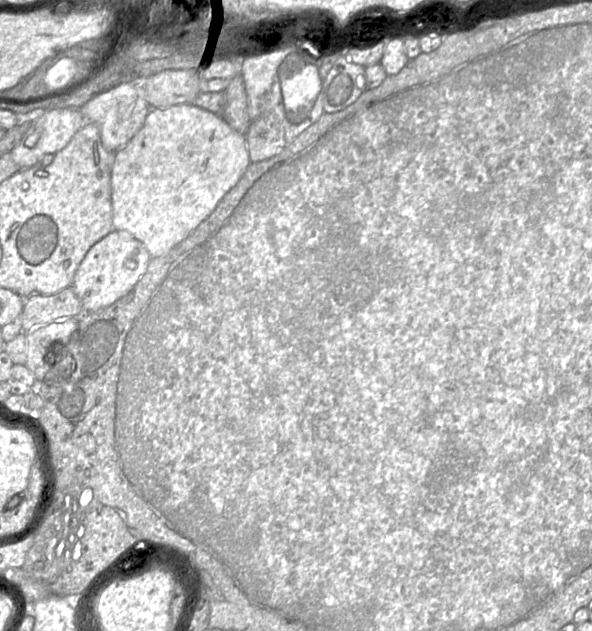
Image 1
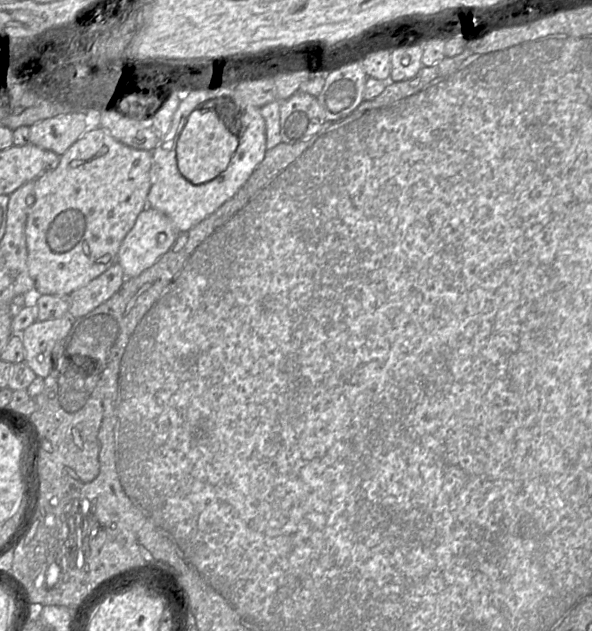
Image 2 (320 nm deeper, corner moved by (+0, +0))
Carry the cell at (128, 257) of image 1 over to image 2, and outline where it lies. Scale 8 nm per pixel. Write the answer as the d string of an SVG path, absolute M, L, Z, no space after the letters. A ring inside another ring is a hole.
M146 207L137 216L134 226L123 239L117 263L122 267L125 278L134 278L150 268L175 243L179 232L173 222L162 212Z

